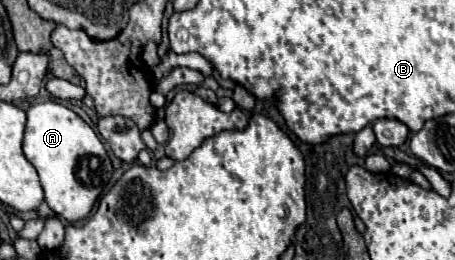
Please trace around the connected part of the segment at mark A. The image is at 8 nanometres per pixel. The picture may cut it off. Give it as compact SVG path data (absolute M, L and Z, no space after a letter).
M53 100L33 104L27 110L23 152L41 178L49 208L69 224L89 216L107 178L113 174L107 150L95 130L73 110Z

